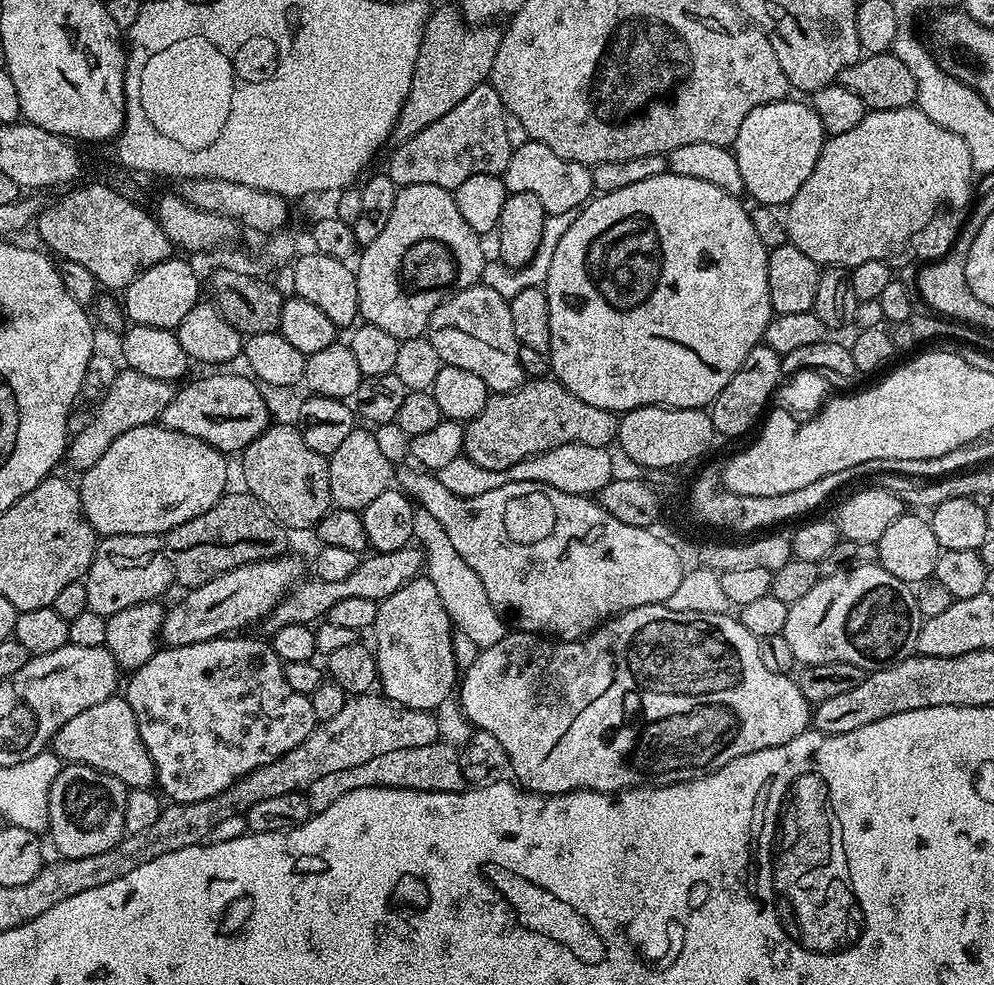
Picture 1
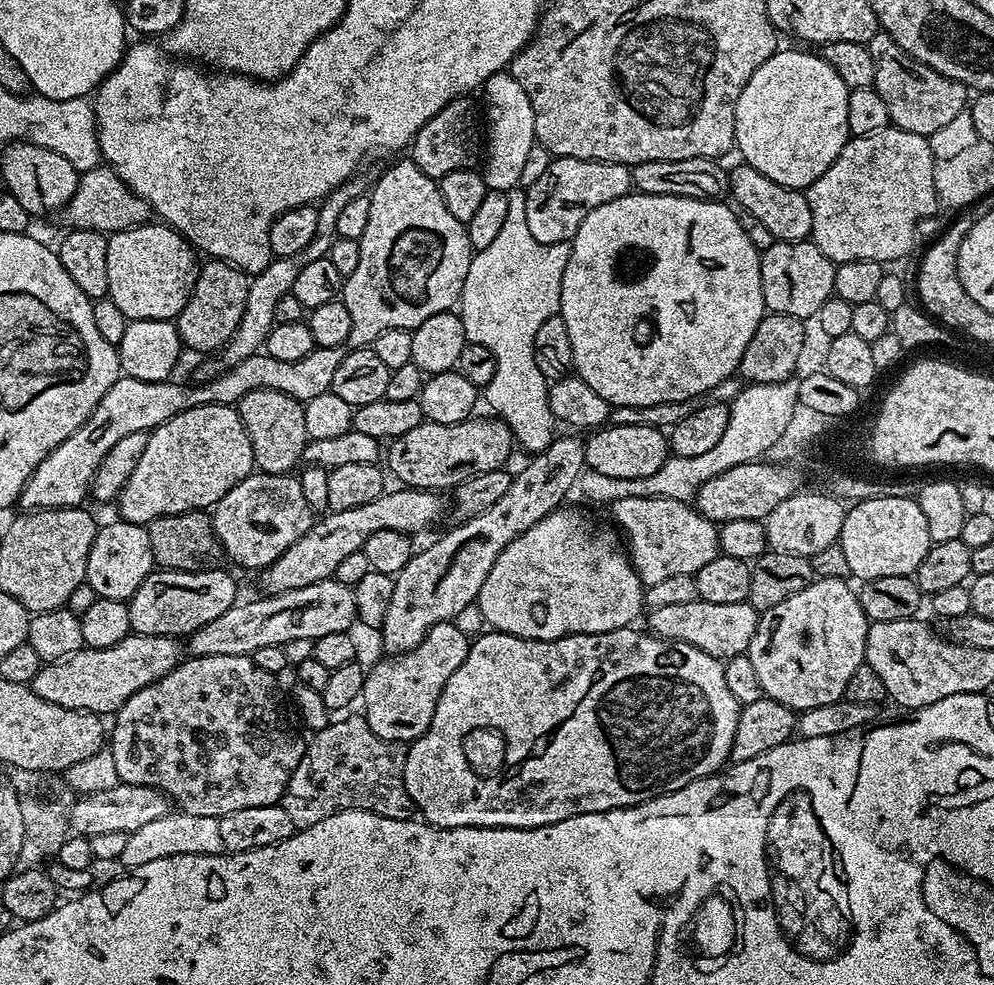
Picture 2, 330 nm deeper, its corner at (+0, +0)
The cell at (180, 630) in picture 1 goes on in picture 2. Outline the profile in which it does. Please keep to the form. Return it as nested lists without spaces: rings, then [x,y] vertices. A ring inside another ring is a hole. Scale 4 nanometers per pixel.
[[[408,488],[400,490],[404,492],[385,491],[384,495],[374,498],[374,502],[366,502],[366,506],[354,506],[354,510],[338,510],[337,512],[328,512],[323,518],[317,519],[310,530],[306,530],[306,534],[302,534],[302,538],[298,538],[298,542],[294,542],[294,546],[290,546],[284,553],[276,559],[273,564],[269,564],[267,568],[259,573],[260,584],[264,587],[263,591],[267,595],[282,594],[286,590],[298,590],[302,586],[310,586],[314,582],[322,582],[323,580],[331,580],[336,575],[338,566],[341,562],[355,552],[363,549],[366,538],[370,538],[370,534],[374,534],[377,530],[398,530],[399,532],[407,532],[409,534],[417,534],[423,528],[428,528],[440,515],[444,512],[444,504],[439,500],[437,493],[432,490],[421,490],[419,488]]]

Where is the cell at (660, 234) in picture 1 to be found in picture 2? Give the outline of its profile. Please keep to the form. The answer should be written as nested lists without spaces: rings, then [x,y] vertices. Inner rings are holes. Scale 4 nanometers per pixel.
[[[643,194],[614,198],[614,202],[606,202],[606,206],[590,210],[590,214],[582,218],[582,226],[578,226],[575,236],[570,241],[558,314],[566,322],[566,330],[570,333],[575,375],[584,380],[586,386],[590,386],[590,390],[602,394],[608,405],[640,408],[652,407],[656,403],[682,402],[684,399],[694,398],[695,395],[702,395],[712,387],[717,387],[720,382],[731,377],[739,369],[742,354],[746,354],[746,346],[750,346],[754,330],[758,330],[761,320],[766,315],[762,294],[760,252],[750,242],[741,217],[739,215],[736,217],[724,202],[691,200],[685,196]]]

